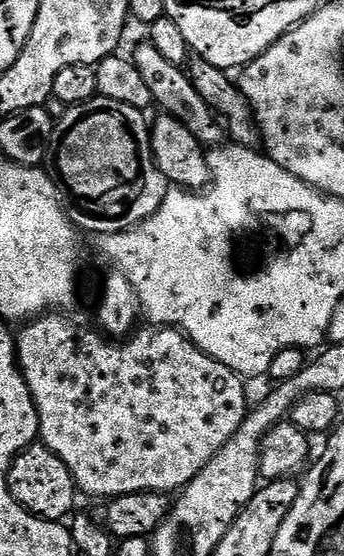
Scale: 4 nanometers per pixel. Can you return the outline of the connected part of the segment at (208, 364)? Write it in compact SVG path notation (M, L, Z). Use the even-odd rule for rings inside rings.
M48 313L34 321L28 322L23 332L17 335L17 358L19 369L23 372L27 387L31 390L31 396L35 402L35 408L39 414L39 439L44 447L57 453L61 461L73 473L76 488L87 495L92 495L95 499L106 501L116 499L118 495L128 495L129 493L145 493L146 491L161 491L164 493L182 492L209 461L213 461L215 454L237 433L241 421L245 421L249 410L247 403L247 391L243 388L244 376L238 375L233 369L221 365L213 357L209 357L199 348L192 339L188 339L182 330L162 325L152 326L152 331L136 330L126 341L112 341L108 336L98 330L79 331L75 335L75 327L66 319L63 313Z

